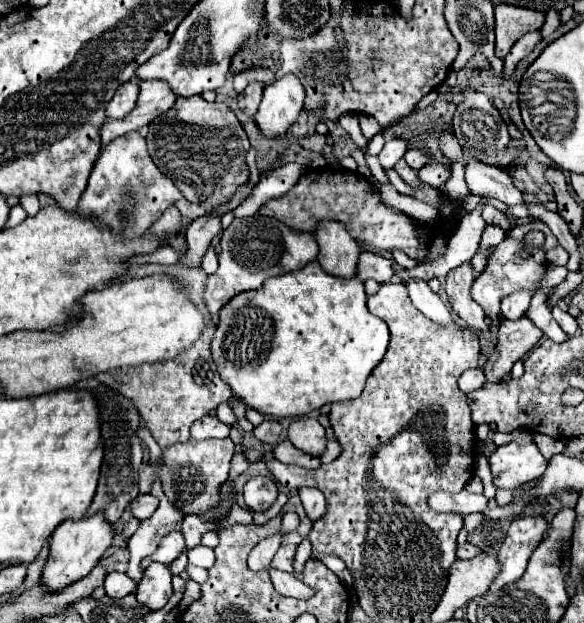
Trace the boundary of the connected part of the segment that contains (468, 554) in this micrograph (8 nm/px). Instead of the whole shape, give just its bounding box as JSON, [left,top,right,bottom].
[457,541,481,559]

